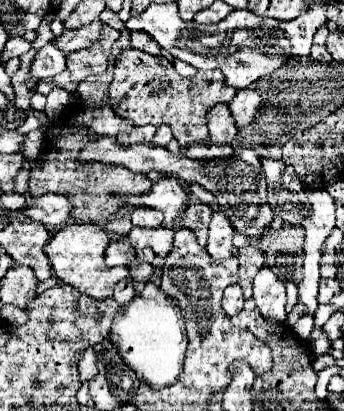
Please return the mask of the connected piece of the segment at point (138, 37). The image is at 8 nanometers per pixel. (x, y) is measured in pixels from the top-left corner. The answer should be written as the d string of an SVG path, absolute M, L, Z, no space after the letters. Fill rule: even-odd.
M131 32L131 46L137 50L143 50L143 52L149 52L153 56L161 54L159 44L147 32Z

